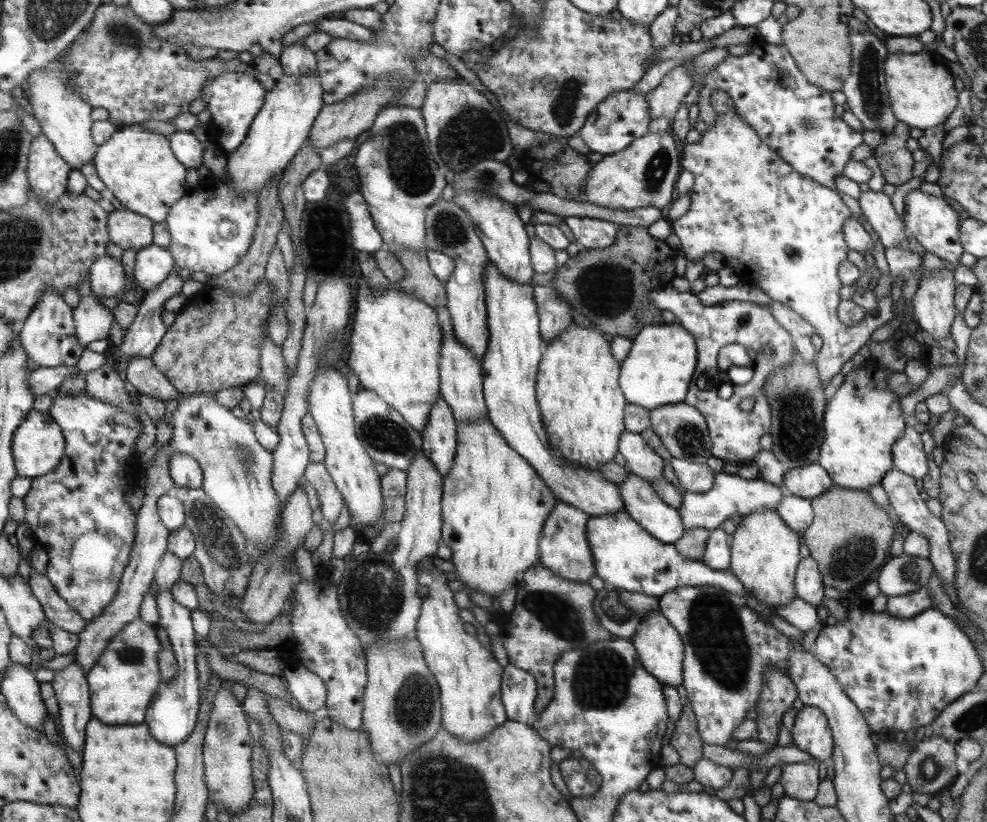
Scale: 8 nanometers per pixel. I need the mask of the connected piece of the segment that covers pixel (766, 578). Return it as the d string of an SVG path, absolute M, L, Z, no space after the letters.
M763 509L741 517L732 545L729 570L740 580L744 590L759 602L773 607L795 599L795 566L799 566L799 536L784 524L776 509Z

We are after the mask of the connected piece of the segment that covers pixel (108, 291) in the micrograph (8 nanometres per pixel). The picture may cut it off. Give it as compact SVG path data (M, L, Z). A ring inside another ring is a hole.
M103 255L91 265L91 288L97 297L117 296L125 291L125 269L122 261Z

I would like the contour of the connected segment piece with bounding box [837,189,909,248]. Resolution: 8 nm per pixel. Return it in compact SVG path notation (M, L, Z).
M871 189L860 192L857 200L843 192L837 192L841 196L841 200L845 200L845 204L849 204L849 211L853 212L854 217L860 214L865 216L865 220L875 231L883 248L906 246L909 234L904 221L895 214L889 197L881 191L871 191Z

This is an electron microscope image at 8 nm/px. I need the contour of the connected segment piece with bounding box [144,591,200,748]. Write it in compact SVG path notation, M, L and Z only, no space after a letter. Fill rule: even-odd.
M168 591L158 593L155 600L158 608L159 627L163 628L168 636L177 672L171 680L161 681L160 686L157 687L157 694L153 695L153 700L149 703L148 710L145 711L144 723L148 725L148 731L156 741L159 740L161 744L173 748L192 734L196 726L196 716L200 706L196 646L193 645L195 633L191 628L191 620L189 619L190 610L183 608L181 604L177 604Z

